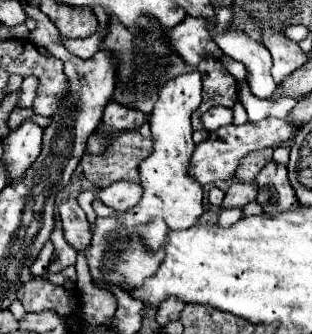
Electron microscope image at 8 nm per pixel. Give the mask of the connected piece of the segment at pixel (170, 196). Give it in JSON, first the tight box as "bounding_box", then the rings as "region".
{"bounding_box":[116,70,202,230],"region":[[[198,70],[180,74],[162,86],[158,92],[158,102],[150,114],[154,152],[140,164],[140,184],[144,188],[142,200],[122,218],[116,218],[124,228],[132,230],[136,224],[150,222],[152,218],[162,218],[172,230],[190,228],[202,214],[202,186],[186,174],[190,156],[194,152],[190,116],[202,102],[202,76]]]}

